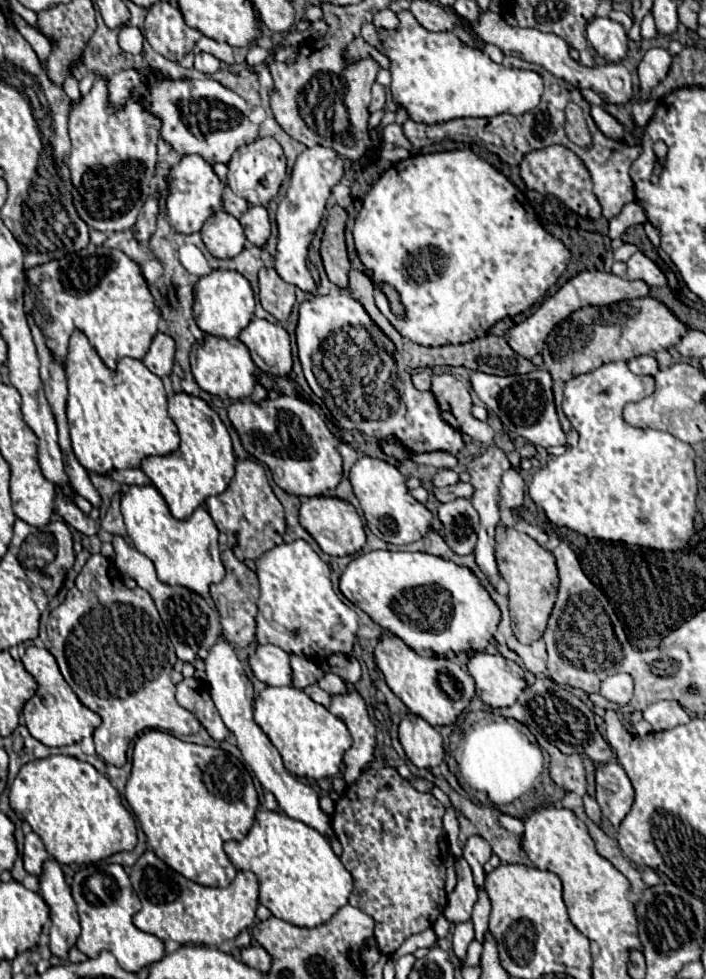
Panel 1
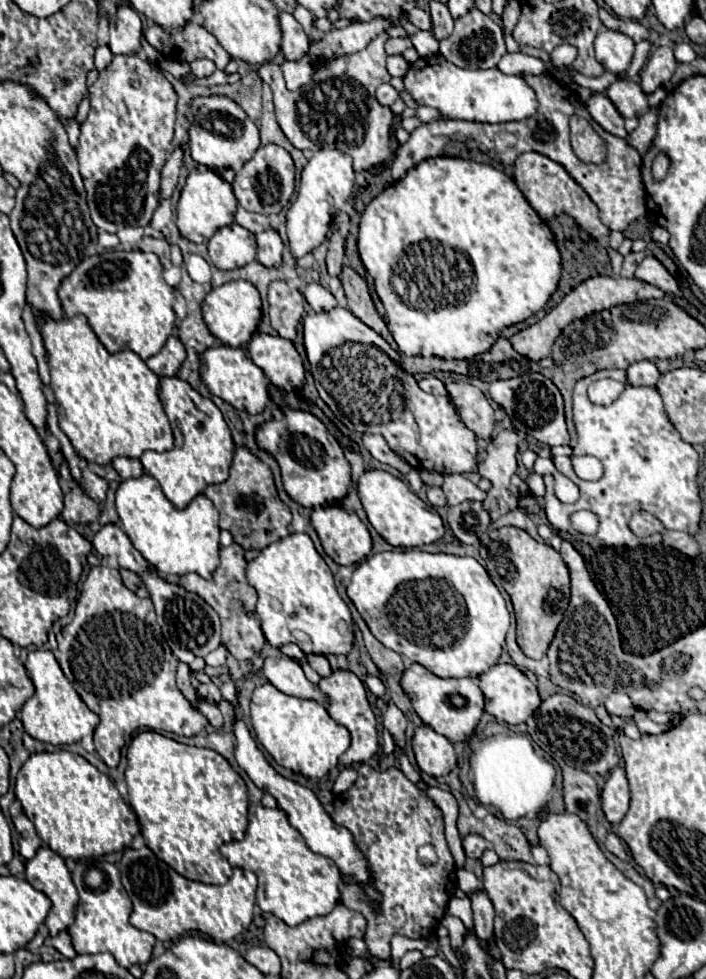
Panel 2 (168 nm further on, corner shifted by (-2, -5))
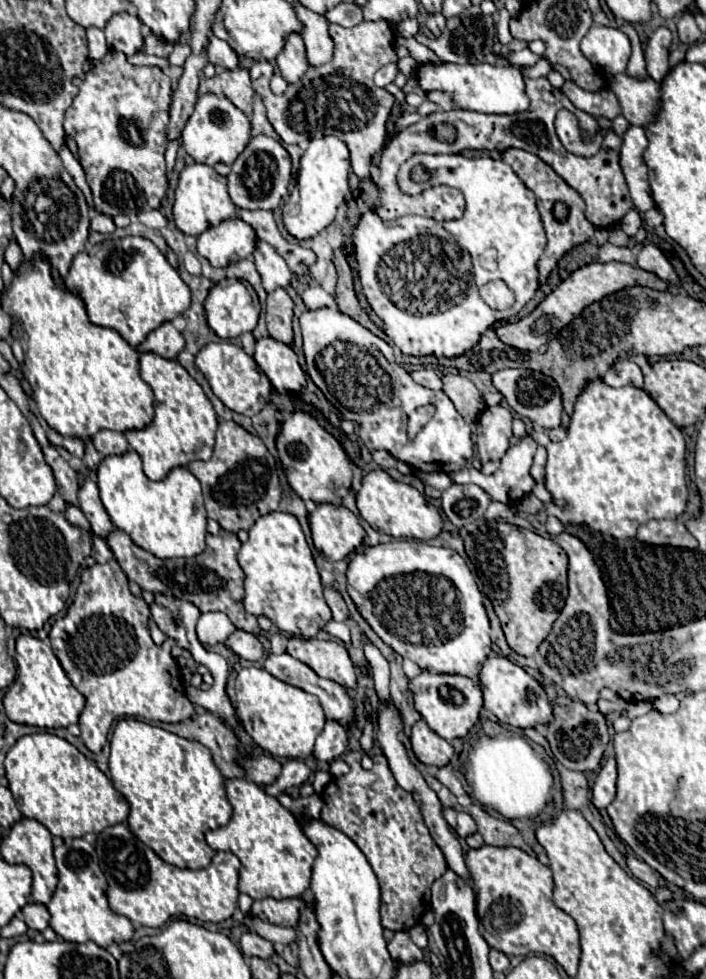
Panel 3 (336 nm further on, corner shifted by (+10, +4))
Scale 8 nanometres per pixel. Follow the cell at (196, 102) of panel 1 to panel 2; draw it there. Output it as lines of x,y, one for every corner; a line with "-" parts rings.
197,96
189,102
189,114
193,116
187,128
191,158
213,172
219,172
221,168
241,170
241,164
245,164
245,160
259,148
259,130
255,122
249,120
245,110
227,96

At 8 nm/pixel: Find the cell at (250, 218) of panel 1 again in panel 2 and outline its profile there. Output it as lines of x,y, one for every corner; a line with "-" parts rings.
269,228
257,232
255,238
257,238
257,260
265,266
277,266
281,262
281,252
283,252
283,242
277,230

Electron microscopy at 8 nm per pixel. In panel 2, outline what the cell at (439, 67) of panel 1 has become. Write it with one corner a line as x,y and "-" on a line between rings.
433,54
427,58
419,58
413,62
403,76
405,92
411,94
411,98
419,106
431,106
441,112
443,118
453,118
453,120
473,120
473,122
511,122
511,120
525,120
537,112
537,96
533,88
521,78
521,76
509,76
503,74
499,68
489,68
489,70
469,70
469,68
459,68
453,62
449,62
441,54

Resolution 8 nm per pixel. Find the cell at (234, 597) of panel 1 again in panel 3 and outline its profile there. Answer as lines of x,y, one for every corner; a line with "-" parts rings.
121,529
111,531
105,537
107,547
111,549
113,557
125,571
125,575
135,581
143,591
149,591
153,595
173,595
177,599
185,599
189,603
195,603
199,611
221,611
225,613
237,629
249,631
253,635
261,635
261,627
257,625
257,619
245,611
243,607
243,579
245,573
241,565
237,563
237,553
239,553
239,539
235,533
221,529
217,535
207,533
207,549
195,557
183,559
183,557
173,557
173,559
157,559
149,551
137,547
127,533

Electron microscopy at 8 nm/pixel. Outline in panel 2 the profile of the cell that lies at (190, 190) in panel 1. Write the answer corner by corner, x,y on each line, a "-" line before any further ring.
197,166
189,172
187,182
181,190
181,198
177,202
177,228
183,238
189,242
207,242
217,228
229,226
233,222
233,212
237,208
237,198
233,196
231,184
225,182
219,174
205,166

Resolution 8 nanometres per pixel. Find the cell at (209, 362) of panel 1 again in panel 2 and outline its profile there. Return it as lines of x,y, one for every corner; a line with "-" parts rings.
225,344
207,348
201,358
201,380
207,386
207,390
215,396
219,396
221,400
225,400
227,404
231,404
237,410
245,410
249,414
257,414
265,408
269,394
267,394
267,378
261,372
261,368
257,368
249,354
241,348
231,348

